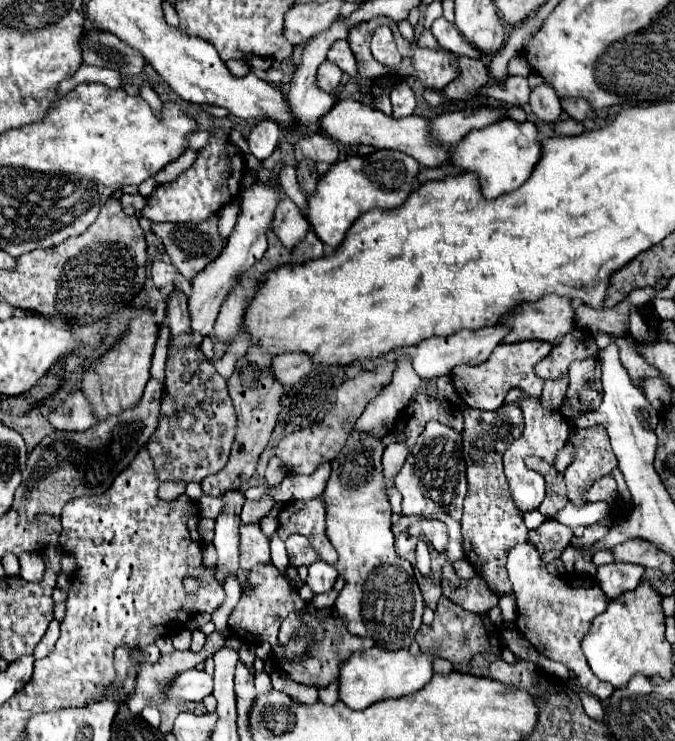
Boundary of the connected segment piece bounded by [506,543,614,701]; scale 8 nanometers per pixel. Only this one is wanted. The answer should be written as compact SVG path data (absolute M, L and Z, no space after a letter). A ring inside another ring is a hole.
M522 543L518 547L512 547L508 555L508 575L514 585L514 593L518 597L518 617L516 617L516 629L534 645L534 649L542 655L546 655L552 661L560 661L568 667L578 687L582 687L588 695L594 695L596 699L604 701L614 693L614 687L608 683L602 683L588 667L586 657L580 649L580 641L590 631L592 621L596 615L600 615L608 599L598 587L594 579L588 577L554 577L546 571L546 565L540 561L540 553L534 545ZM572 585L594 585L594 587L572 587Z

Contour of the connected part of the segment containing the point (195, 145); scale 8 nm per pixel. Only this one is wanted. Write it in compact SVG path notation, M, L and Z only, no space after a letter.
M196 131L196 133L192 133L192 135L190 135L190 149L200 151L202 147L206 147L208 137L210 137L208 131Z

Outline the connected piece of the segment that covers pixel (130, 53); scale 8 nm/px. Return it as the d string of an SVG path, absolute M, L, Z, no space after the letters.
M86 33L82 37L84 47L84 63L86 65L98 65L106 69L118 71L124 79L134 79L142 73L146 61L138 51L132 47L126 47L116 35L110 33Z

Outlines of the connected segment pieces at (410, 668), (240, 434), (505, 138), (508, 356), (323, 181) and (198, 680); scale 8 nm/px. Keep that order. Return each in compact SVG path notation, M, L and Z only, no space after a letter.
M372 647L366 651L356 651L354 655L350 655L350 659L346 659L346 663L342 663L342 671L338 675L338 699L350 709L360 711L378 701L410 695L422 689L434 675L432 661L434 657L426 653L418 653L416 657L412 657L408 649L386 651L380 647Z
M250 347L248 353L242 359L238 359L236 371L228 379L228 391L230 391L230 397L234 401L236 415L238 415L238 431L236 431L236 439L232 445L232 455L230 455L228 465L220 473L210 475L202 481L202 491L206 495L218 497L218 495L224 495L228 489L238 489L256 471L258 457L268 445L270 433L274 431L274 425L280 413L280 397L284 393L284 389L278 387L276 379L268 373L270 359L272 357L260 353L258 347Z
M500 119L498 123L490 123L490 127L470 131L470 135L454 147L454 163L450 167L456 173L474 173L484 199L496 199L502 193L518 189L530 177L538 155L542 155L538 143L538 129L532 121L516 123L512 119Z
M522 341L522 343L512 343L512 345L502 343L492 351L492 355L484 363L476 365L476 367L470 367L470 365L454 367L450 377L452 377L452 383L458 391L458 395L464 399L464 403L468 407L496 411L502 405L506 391L512 387L518 387L532 397L540 397L544 381L534 375L534 365L540 359L544 359L550 353L550 349L552 349L552 345L544 343L544 341Z
M378 149L372 155L366 157L350 157L344 161L334 163L320 179L318 179L318 187L314 189L314 195L310 195L306 199L306 209L304 209L304 217L308 219L312 231L318 235L318 239L330 247L338 247L348 231L348 227L366 211L380 207L380 209L394 209L398 205L404 203L404 199L412 193L414 189L414 181L418 175L418 161L412 159L410 155L402 153L402 151L390 151L390 149Z
M184 671L172 685L168 691L168 697L178 697L178 699L186 699L186 701L202 701L208 693L212 693L212 685L214 679L212 675L208 675L206 671Z

